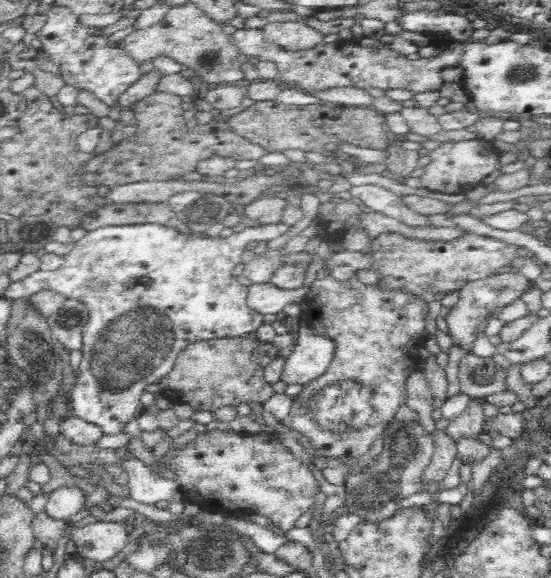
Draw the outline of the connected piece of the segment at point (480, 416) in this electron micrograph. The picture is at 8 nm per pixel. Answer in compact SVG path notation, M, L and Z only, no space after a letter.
M471 397L465 410L455 417L447 428L453 440L460 436L475 438L482 433L486 422L484 417L486 397Z

